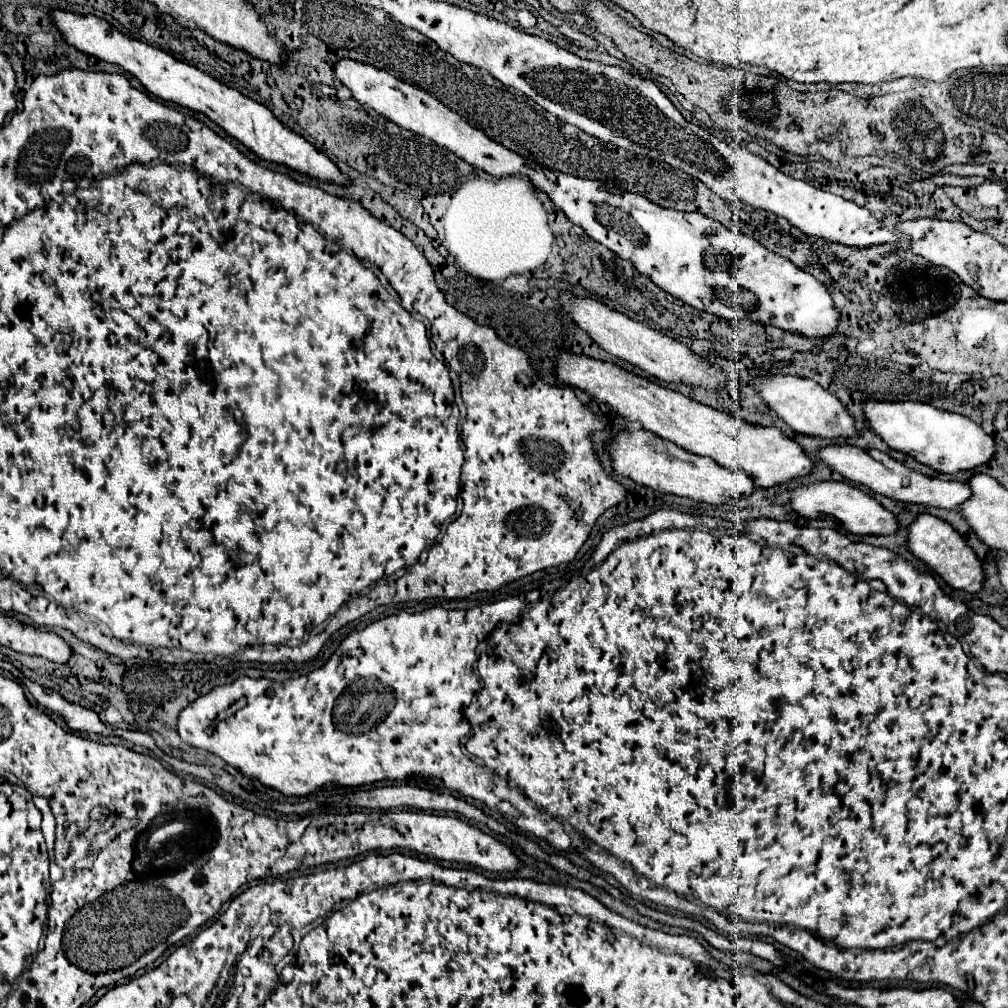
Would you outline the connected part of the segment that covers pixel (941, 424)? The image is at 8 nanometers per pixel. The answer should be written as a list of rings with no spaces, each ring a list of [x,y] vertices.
[[[864,400],[862,412],[868,424],[868,430],[882,438],[892,450],[904,452],[916,458],[922,464],[932,466],[938,472],[954,474],[958,470],[972,470],[980,464],[986,464],[994,456],[992,438],[970,418],[940,410],[924,402],[882,402],[882,400]]]

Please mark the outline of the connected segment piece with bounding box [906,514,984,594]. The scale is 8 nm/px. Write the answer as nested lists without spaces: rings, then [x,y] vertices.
[[[918,514],[908,526],[906,546],[918,560],[922,560],[930,570],[934,570],[948,586],[966,590],[972,594],[982,588],[984,570],[982,570],[980,560],[976,558],[974,550],[962,540],[962,536],[948,522],[930,514]]]

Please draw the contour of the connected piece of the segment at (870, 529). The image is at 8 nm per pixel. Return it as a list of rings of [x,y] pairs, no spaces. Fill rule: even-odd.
[[[812,482],[792,490],[790,508],[804,518],[834,518],[852,534],[892,534],[896,530],[894,516],[884,510],[872,496],[846,482]]]

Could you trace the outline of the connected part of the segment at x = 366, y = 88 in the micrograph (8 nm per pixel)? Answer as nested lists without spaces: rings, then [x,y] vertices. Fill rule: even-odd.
[[[340,58],[334,62],[334,76],[340,80],[342,86],[346,86],[352,92],[352,98],[356,102],[368,104],[380,116],[388,118],[390,122],[398,124],[400,128],[412,130],[414,134],[420,134],[428,140],[434,140],[436,144],[454,152],[458,158],[488,172],[494,178],[506,176],[506,148],[496,144],[494,140],[488,140],[488,136],[484,136],[482,132],[472,128],[468,122],[460,120],[460,116],[456,112],[452,112],[450,108],[440,104],[428,92],[414,88],[406,82],[400,82],[392,74],[386,74],[370,64],[354,62],[350,58]]]

